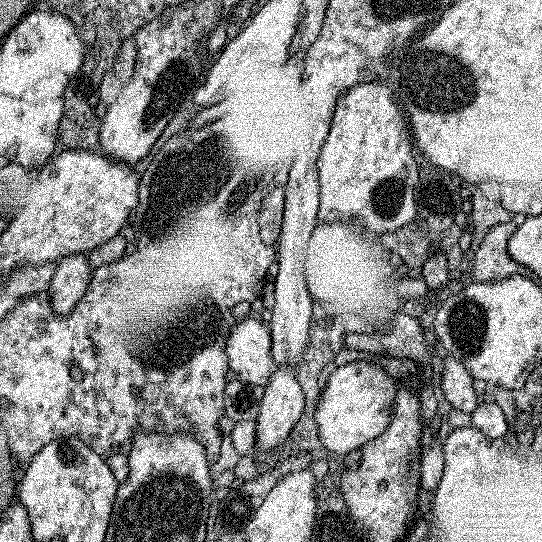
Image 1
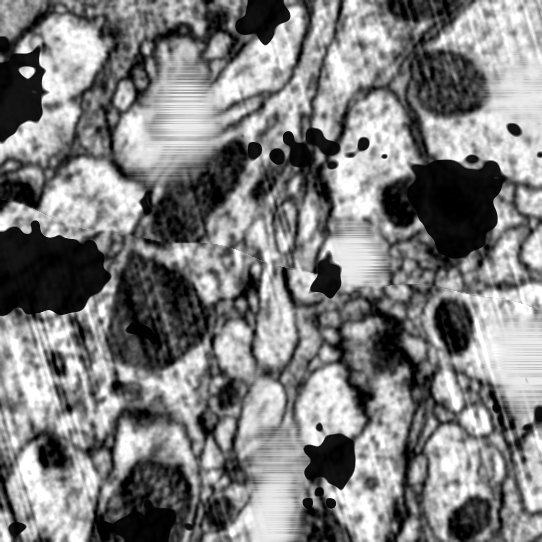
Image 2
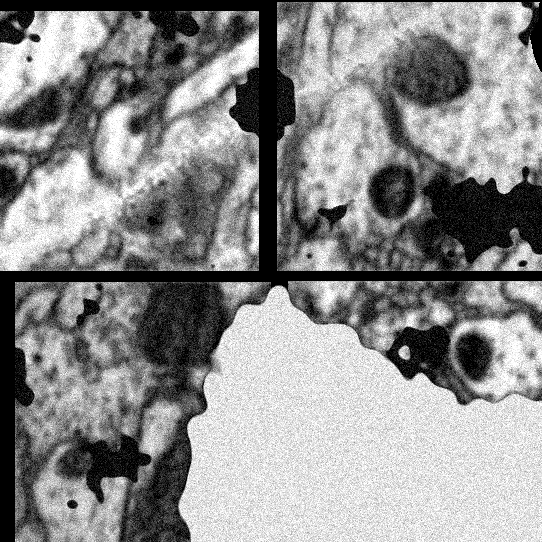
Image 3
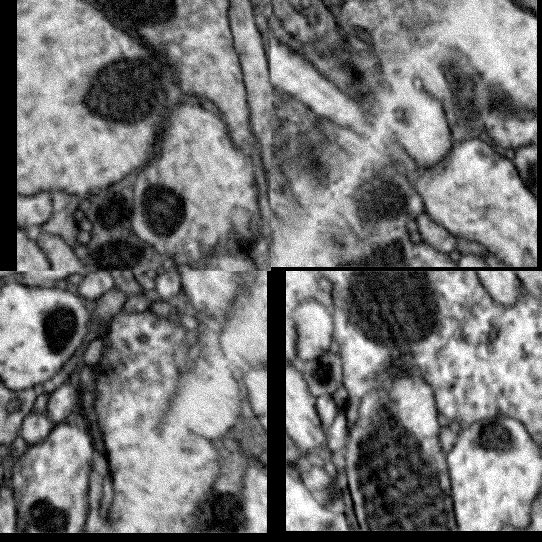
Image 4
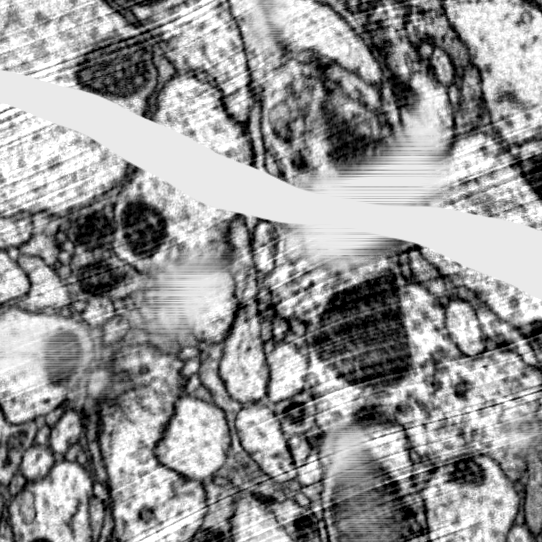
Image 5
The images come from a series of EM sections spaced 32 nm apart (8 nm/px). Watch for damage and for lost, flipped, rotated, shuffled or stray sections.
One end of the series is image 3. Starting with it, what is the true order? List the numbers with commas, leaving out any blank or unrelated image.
3, 4, 5, 2, 1

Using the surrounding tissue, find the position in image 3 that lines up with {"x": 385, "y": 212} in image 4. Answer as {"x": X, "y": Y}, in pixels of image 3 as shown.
{"x": 142, "y": 226}

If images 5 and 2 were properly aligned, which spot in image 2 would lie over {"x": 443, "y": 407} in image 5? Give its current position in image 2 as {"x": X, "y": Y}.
{"x": 76, "y": 382}

